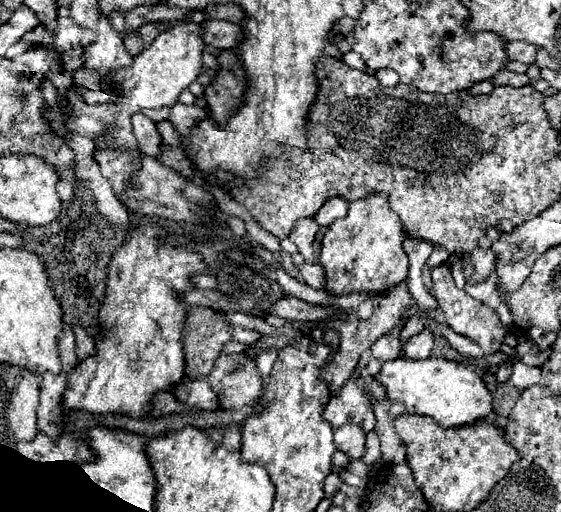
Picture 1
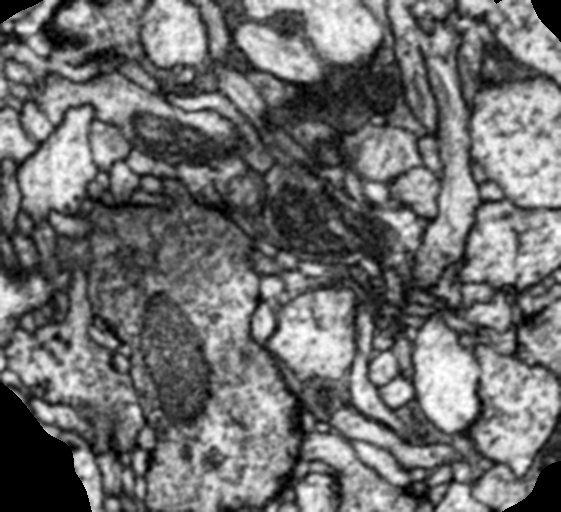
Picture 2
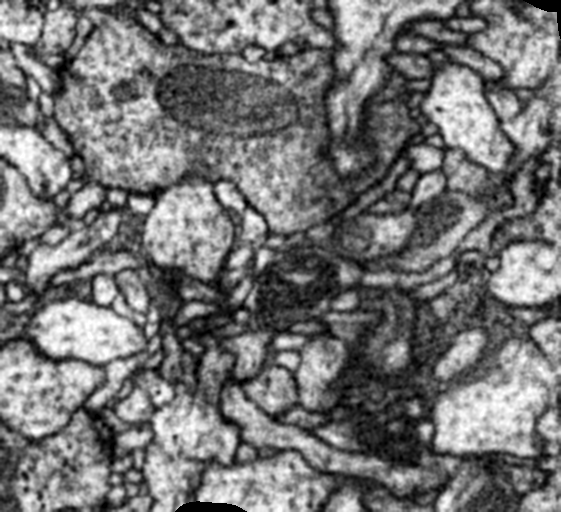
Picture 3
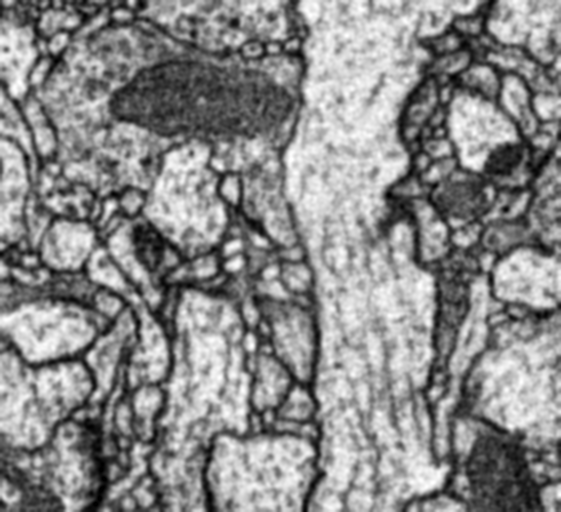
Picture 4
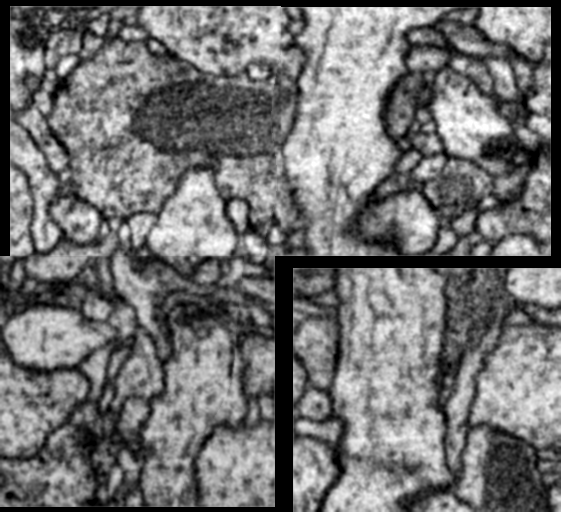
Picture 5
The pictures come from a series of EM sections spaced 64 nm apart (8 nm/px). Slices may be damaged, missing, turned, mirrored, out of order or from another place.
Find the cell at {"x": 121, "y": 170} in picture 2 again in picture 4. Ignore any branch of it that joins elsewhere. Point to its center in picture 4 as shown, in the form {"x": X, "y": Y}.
{"x": 438, "y": 149}

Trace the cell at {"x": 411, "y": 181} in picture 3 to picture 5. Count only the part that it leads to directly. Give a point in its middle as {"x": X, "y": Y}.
{"x": 408, "y": 161}

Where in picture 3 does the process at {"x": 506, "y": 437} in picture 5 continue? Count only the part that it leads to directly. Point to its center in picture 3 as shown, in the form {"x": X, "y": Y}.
{"x": 477, "y": 511}

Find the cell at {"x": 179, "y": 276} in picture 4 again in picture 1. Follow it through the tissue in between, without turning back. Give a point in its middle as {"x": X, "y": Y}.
{"x": 311, "y": 273}

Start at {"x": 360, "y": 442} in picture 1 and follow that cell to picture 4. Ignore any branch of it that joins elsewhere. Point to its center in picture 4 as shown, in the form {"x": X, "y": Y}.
{"x": 148, "y": 400}

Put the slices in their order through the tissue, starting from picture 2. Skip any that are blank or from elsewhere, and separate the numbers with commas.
2, 3, 1, 5, 4

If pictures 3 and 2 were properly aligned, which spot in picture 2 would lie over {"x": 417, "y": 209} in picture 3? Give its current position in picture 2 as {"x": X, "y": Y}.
{"x": 166, "y": 162}

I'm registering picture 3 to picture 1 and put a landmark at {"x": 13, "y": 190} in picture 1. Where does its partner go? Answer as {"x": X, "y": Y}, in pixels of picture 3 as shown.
{"x": 539, "y": 279}

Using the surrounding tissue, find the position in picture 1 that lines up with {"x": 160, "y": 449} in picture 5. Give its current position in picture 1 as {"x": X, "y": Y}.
{"x": 311, "y": 462}

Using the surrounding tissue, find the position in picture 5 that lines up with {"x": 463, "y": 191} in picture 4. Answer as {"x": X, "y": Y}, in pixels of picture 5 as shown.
{"x": 455, "y": 183}

